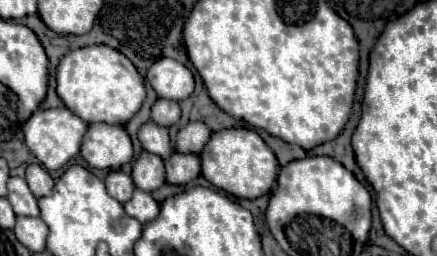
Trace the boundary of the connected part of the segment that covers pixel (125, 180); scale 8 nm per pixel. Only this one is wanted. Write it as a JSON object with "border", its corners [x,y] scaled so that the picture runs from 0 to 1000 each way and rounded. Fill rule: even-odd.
{"border":[[[277,664],[249,672],[249,688],[240,695],[240,719],[245,719],[245,750],[249,750],[259,773],[268,773],[277,797],[291,789],[291,781],[300,773],[304,742],[309,742],[300,688],[286,680],[286,672],[277,672]]]}

